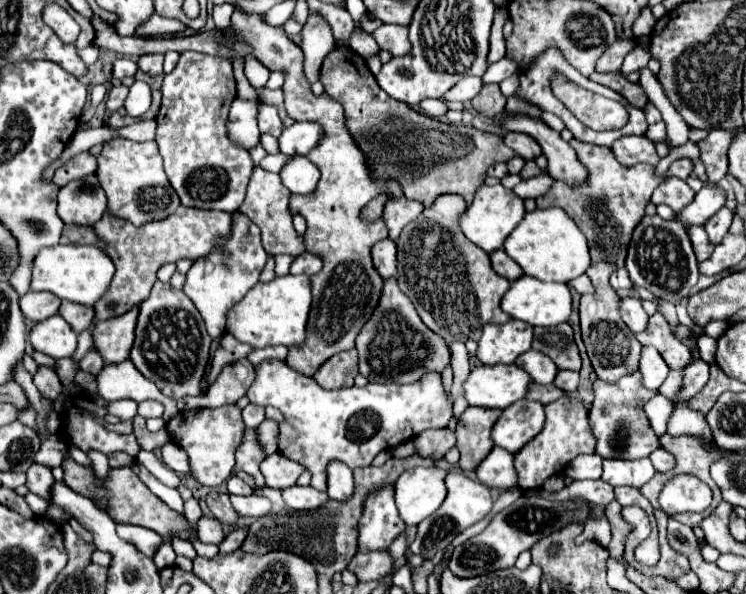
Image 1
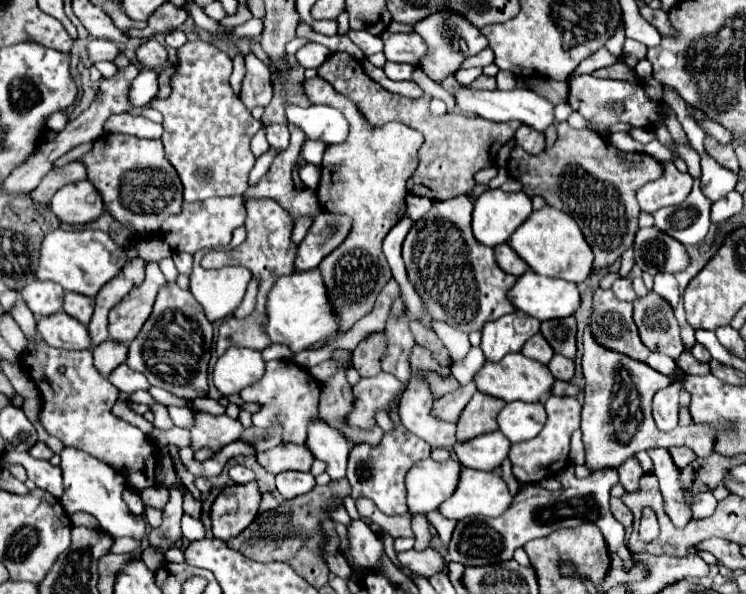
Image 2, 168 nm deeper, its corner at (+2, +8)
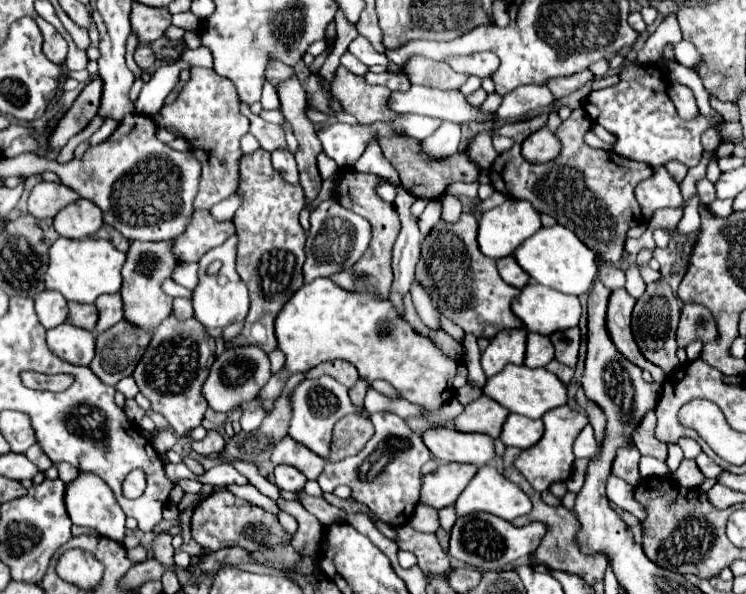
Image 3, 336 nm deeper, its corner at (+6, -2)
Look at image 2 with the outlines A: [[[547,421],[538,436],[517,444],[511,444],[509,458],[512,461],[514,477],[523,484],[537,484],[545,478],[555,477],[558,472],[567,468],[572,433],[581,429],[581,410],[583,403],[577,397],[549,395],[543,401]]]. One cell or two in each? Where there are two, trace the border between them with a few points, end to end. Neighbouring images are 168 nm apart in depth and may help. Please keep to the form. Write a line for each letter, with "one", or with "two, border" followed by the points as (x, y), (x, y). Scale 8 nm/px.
A: one

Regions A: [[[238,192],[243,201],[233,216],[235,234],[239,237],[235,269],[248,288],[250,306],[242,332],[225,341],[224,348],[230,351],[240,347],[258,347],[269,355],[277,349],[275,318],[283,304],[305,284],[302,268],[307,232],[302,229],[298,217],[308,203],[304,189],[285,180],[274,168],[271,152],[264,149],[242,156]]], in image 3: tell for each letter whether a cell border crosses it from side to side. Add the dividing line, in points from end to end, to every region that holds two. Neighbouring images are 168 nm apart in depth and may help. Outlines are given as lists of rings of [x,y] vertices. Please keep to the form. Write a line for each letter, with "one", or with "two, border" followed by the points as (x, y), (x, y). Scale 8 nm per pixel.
A: one

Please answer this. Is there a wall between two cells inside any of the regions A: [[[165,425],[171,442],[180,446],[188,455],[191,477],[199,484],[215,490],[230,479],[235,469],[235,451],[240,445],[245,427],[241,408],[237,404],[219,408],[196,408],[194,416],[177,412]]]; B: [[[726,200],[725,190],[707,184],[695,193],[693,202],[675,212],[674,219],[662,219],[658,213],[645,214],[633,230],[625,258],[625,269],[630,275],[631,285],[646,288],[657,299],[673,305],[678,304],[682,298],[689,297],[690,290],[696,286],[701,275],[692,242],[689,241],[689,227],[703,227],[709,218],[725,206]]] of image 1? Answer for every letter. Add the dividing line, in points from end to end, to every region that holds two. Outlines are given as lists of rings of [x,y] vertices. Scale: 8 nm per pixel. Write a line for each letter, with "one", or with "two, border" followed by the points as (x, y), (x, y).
A: one
B: one

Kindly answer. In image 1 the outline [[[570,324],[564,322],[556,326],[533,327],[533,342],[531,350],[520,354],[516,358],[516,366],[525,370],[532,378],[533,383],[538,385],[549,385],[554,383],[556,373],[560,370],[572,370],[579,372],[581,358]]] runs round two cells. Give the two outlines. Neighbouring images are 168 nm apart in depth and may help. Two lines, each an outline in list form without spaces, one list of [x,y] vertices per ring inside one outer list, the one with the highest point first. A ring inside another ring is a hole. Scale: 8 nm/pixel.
[[[570,324],[533,327],[531,349],[548,356],[560,370],[579,372],[581,358]]]
[[[531,349],[516,358],[516,366],[525,370],[532,378],[533,383],[549,385],[554,383],[558,367],[548,356]]]

